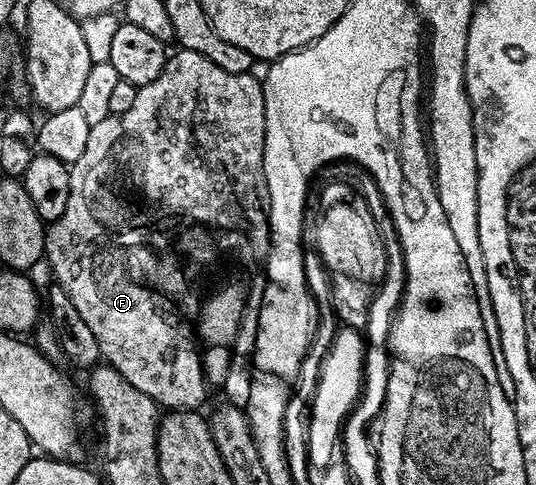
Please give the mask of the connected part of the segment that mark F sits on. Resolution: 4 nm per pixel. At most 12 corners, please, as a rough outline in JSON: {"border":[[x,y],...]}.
{"border":[[177,48],[71,162],[46,265],[168,411],[200,272],[268,255],[264,86]]}

